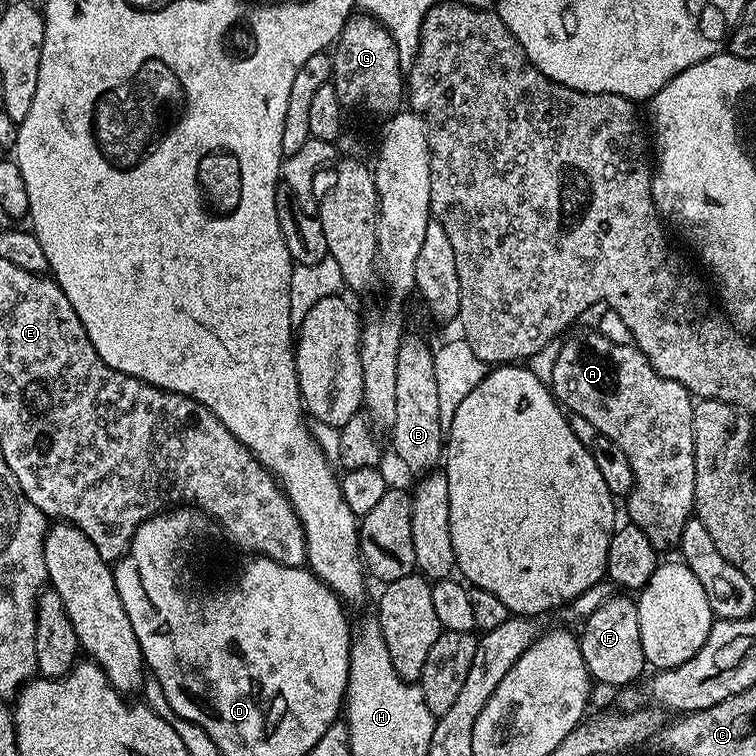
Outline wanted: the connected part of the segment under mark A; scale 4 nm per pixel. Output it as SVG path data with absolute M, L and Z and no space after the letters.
M580 330L577 336L571 336L572 335L569 335L567 339L560 344L560 349L556 355L554 374L550 381L552 395L556 397L557 401L559 401L569 413L581 415L583 418L586 418L586 421L594 426L594 430L599 432L599 435L610 438L610 442L614 442L618 445L626 454L626 458L630 458L630 470L634 470L634 486L632 487L632 493L626 498L626 504L628 504L627 519L634 526L638 526L638 530L642 530L642 534L646 534L646 538L650 538L650 542L658 550L664 550L664 548L675 549L682 538L682 530L686 530L686 522L693 519L696 506L696 499L694 498L693 397L678 382L674 382L670 378L662 378L662 374L658 374L658 370L654 370L654 366L650 366L648 359L640 353L635 344L631 342L619 344L618 341L611 340L608 336L603 336L600 330Z

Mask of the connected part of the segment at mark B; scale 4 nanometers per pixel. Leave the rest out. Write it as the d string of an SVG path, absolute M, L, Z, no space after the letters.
M411 334L405 335L398 346L398 375L394 426L390 430L396 456L415 474L428 474L441 463L446 447L446 430L438 418L438 381L434 374L433 345Z

